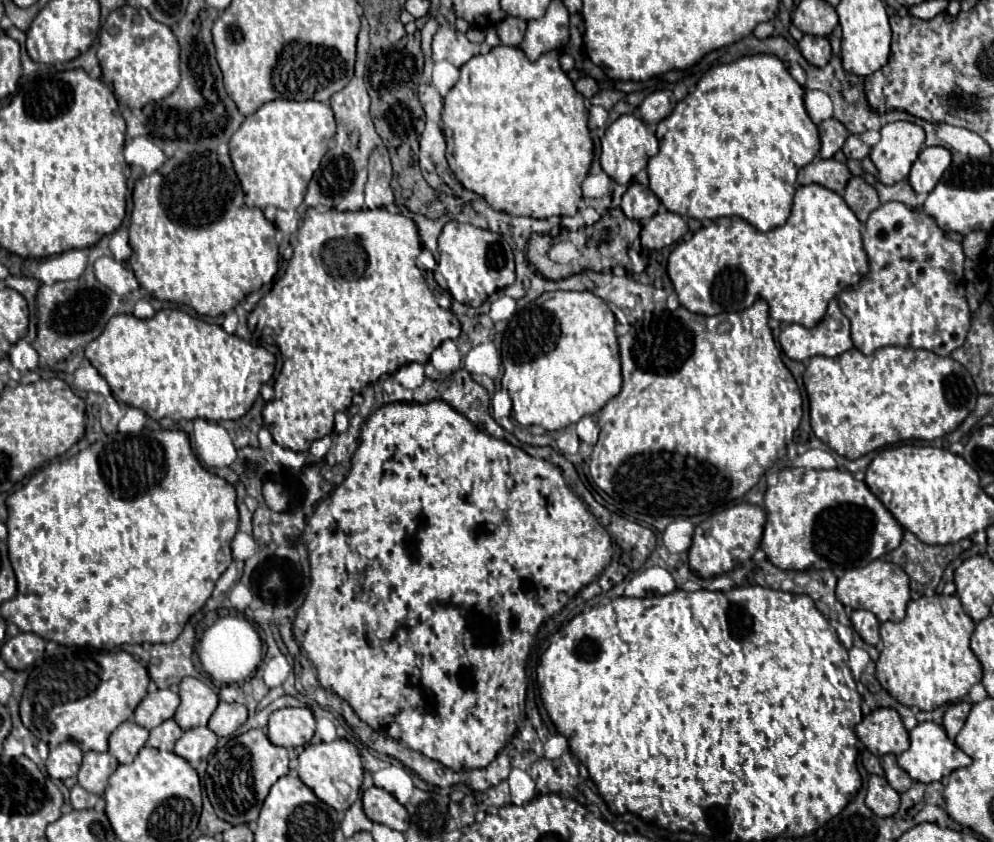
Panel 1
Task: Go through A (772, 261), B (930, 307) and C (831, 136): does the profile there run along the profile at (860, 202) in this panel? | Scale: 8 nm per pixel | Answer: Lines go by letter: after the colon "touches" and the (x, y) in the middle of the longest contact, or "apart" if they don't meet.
A: touches (852, 210)
B: touches (871, 212)
C: apart

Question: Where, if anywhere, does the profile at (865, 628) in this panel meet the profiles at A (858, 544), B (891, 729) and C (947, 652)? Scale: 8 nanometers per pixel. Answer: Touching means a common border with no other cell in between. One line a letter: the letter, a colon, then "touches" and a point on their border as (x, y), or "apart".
A: apart
B: apart
C: touches (879, 635)

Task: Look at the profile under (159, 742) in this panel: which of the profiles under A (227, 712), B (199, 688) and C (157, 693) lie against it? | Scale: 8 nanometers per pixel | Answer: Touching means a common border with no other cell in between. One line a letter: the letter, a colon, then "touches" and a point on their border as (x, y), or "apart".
A: apart
B: touches (178, 724)
C: touches (161, 723)

